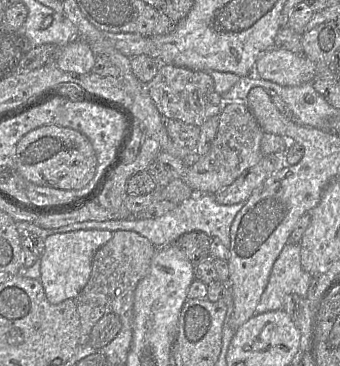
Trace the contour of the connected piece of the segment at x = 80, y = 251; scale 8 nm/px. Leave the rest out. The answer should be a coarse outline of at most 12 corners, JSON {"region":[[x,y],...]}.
{"region":[[87,229],[44,240],[40,282],[49,303],[79,295],[94,254],[112,236]]}

